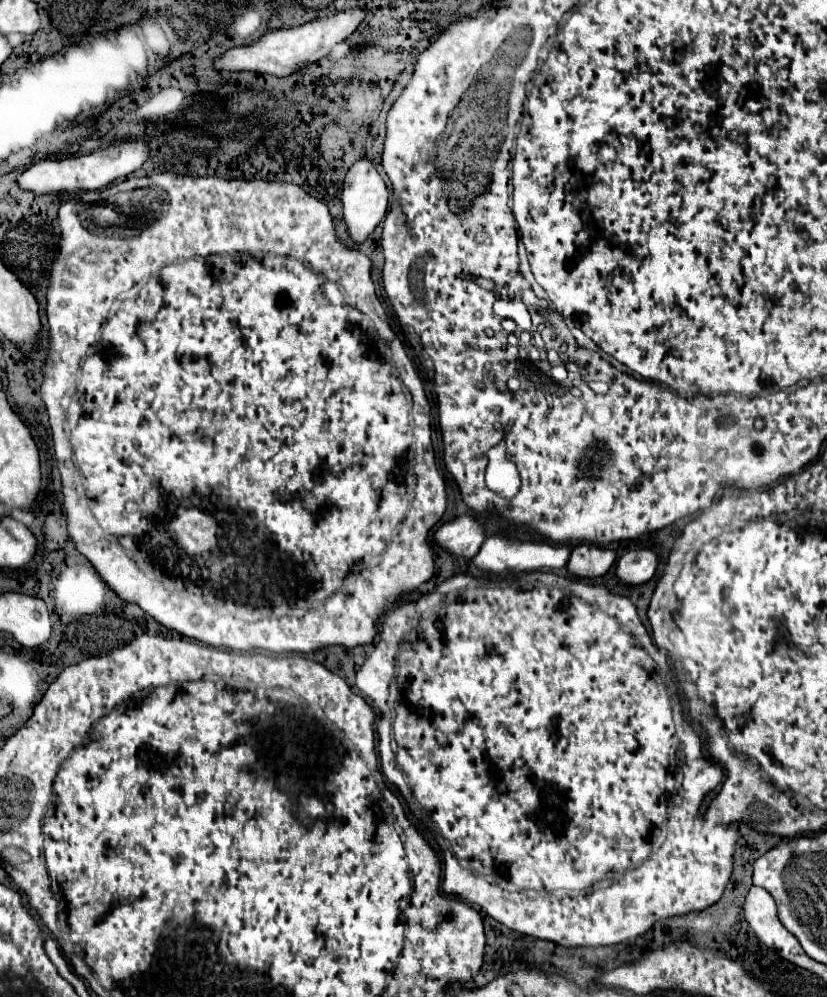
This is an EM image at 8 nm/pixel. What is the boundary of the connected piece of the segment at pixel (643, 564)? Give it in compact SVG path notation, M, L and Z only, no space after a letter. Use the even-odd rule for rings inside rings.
M630 550L616 564L616 578L626 586L646 584L656 570L656 554L652 550Z

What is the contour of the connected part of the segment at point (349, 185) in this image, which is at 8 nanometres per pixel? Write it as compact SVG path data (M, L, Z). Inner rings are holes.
M366 158L358 160L346 174L344 180L344 192L342 192L342 204L344 204L344 224L348 228L348 236L354 244L362 244L372 236L376 226L386 218L388 210L388 188L382 180L382 176L376 172L374 164Z

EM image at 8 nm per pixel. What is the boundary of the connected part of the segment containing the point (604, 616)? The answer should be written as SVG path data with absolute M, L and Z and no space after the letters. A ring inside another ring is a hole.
M530 572L522 574L522 578L510 576L484 580L470 578L466 574L452 576L452 580L442 582L432 594L421 596L409 603L382 616L374 652L356 672L356 686L360 688L360 692L364 692L368 698L376 702L376 708L380 712L376 730L380 736L378 750L384 776L388 776L390 782L396 784L400 790L404 790L404 786L412 788L416 796L414 803L417 804L417 808L414 808L417 810L415 814L413 813L415 810L411 809L412 815L426 825L442 849L441 889L444 894L458 894L464 900L478 904L490 918L494 918L496 922L504 924L510 930L542 940L552 940L562 946L620 944L624 940L644 934L660 918L698 912L720 900L732 872L732 854L738 832L730 826L706 826L702 816L698 814L698 806L702 804L704 794L708 794L712 788L716 788L716 784L720 784L724 772L716 762L704 756L698 734L682 720L680 700L672 694L670 686L666 684L670 680L666 656L650 640L644 624L638 620L634 604L628 598L612 596L605 587L594 586L583 579L562 578L550 572ZM426 600L440 600L440 604L432 608L428 606ZM394 656L398 664L396 672L390 674L390 664L394 670ZM392 680L396 680L394 686L398 688L398 696L388 694L392 692ZM664 822L668 824L668 836L662 842L662 846L654 854L650 854L652 830L656 826L662 826ZM492 872L504 878L496 883L488 882L484 876ZM515 877L516 879L520 877L520 880L524 878L526 886L507 888L509 881L513 881Z

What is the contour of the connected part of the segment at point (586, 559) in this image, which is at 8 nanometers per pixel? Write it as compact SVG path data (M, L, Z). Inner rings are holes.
M580 544L572 550L566 568L570 574L578 578L598 578L610 570L614 560L616 554L608 548L594 544Z

